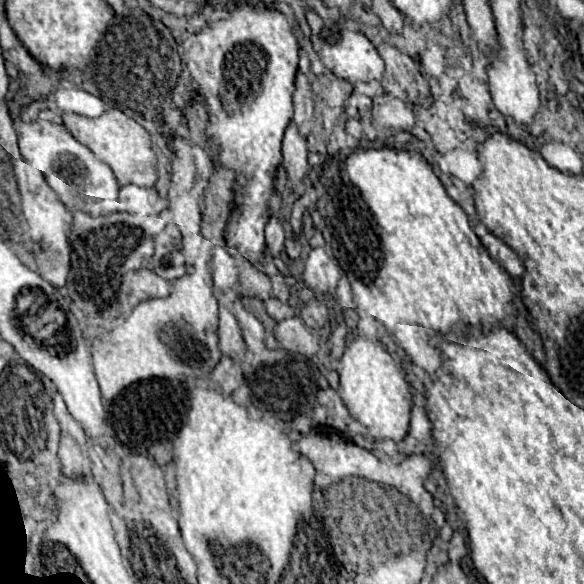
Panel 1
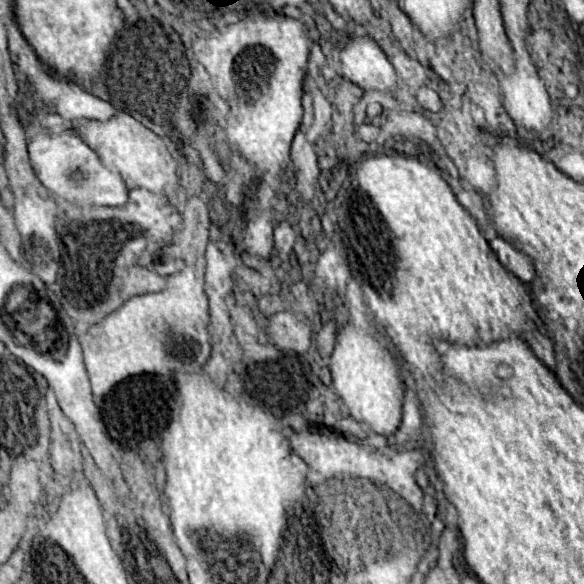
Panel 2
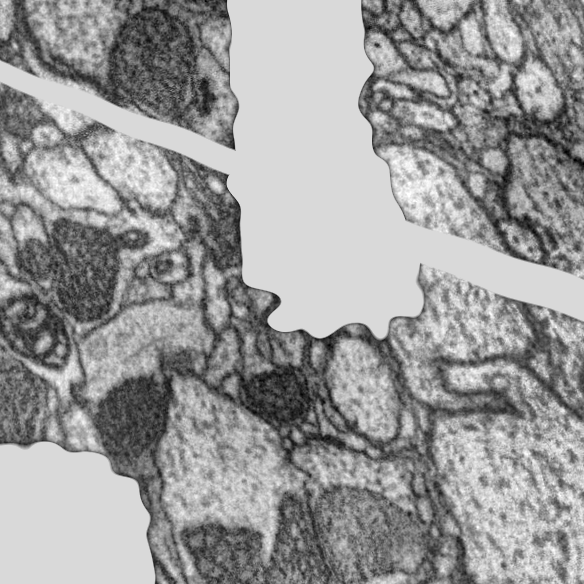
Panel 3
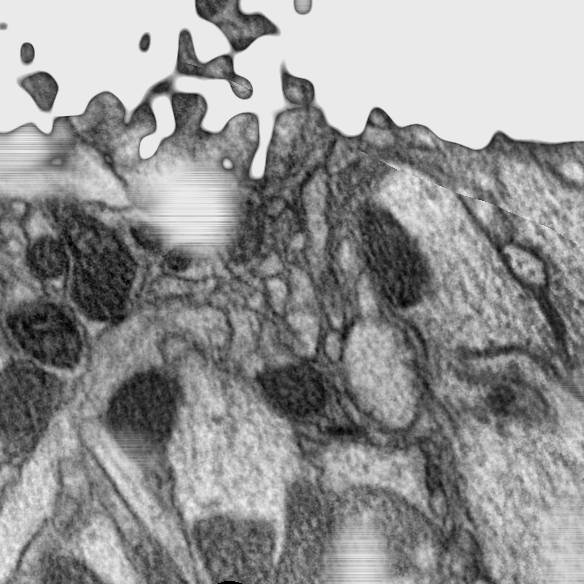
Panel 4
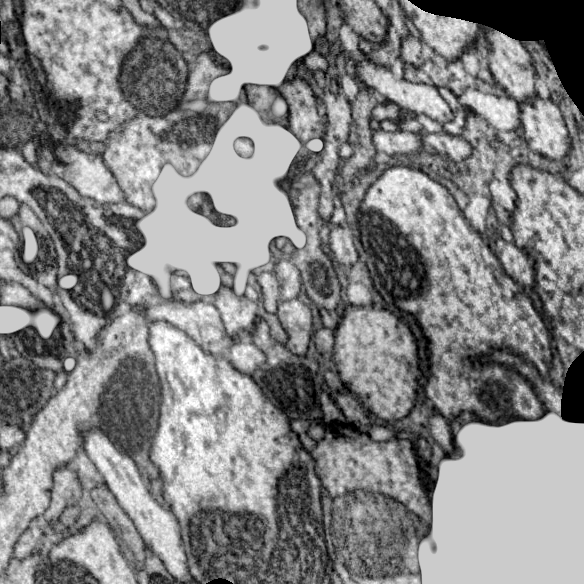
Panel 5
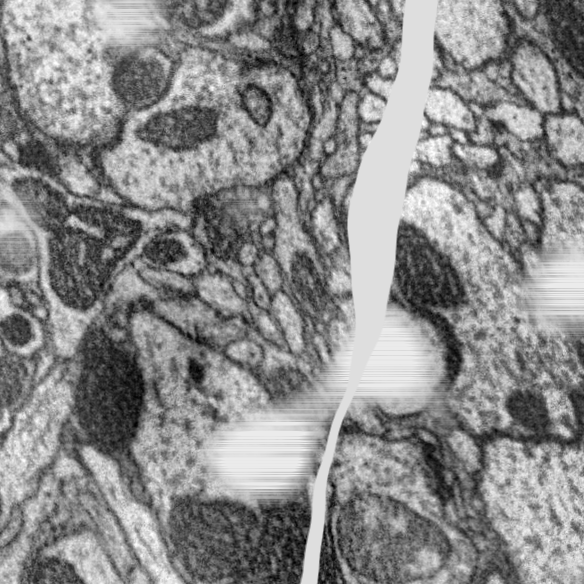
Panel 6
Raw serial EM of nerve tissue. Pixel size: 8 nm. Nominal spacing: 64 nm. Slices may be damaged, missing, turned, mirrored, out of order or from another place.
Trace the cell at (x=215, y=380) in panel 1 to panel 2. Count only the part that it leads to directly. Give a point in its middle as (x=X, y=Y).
(x=226, y=357)

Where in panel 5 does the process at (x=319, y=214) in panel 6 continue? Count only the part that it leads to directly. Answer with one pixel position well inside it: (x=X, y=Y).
(x=343, y=243)

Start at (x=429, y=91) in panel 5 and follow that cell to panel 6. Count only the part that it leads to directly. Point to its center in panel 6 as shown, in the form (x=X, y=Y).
(x=445, y=106)

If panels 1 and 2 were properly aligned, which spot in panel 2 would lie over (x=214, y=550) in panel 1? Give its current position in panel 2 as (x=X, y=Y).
(x=205, y=546)

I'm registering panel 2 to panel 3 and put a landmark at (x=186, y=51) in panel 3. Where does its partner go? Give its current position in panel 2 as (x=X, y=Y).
(x=181, y=64)

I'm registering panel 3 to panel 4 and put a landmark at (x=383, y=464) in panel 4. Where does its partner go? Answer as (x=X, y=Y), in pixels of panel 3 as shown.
(x=370, y=470)

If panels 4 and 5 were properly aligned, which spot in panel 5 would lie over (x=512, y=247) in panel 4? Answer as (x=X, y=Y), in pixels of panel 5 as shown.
(x=503, y=243)

